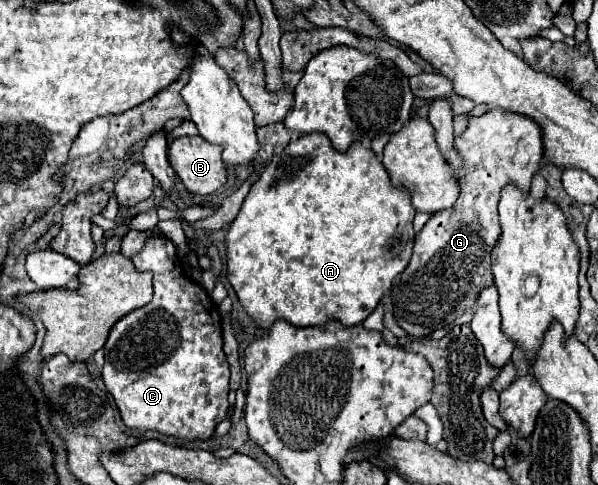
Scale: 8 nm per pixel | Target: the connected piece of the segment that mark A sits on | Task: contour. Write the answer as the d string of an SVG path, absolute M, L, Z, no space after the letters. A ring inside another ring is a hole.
M308 133L296 141L290 141L278 157L274 153L270 163L260 173L260 179L250 187L250 193L246 195L238 217L232 221L232 225L226 233L226 239L224 239L226 269L228 269L226 277L232 283L236 295L238 295L238 301L244 307L244 311L248 313L248 317L264 331L268 331L268 327L272 327L272 323L278 319L284 319L294 327L322 327L328 321L338 321L344 327L354 327L354 325L362 323L376 309L384 291L390 289L394 277L398 273L402 273L404 267L408 265L410 255L412 255L412 245L414 245L414 229L412 229L414 215L416 215L416 211L410 203L408 191L392 187L388 173L384 171L384 165L378 161L378 157L370 149L362 147L360 143L352 143L352 147L346 153L336 153L336 149L332 147L332 143L328 141L326 135Z

